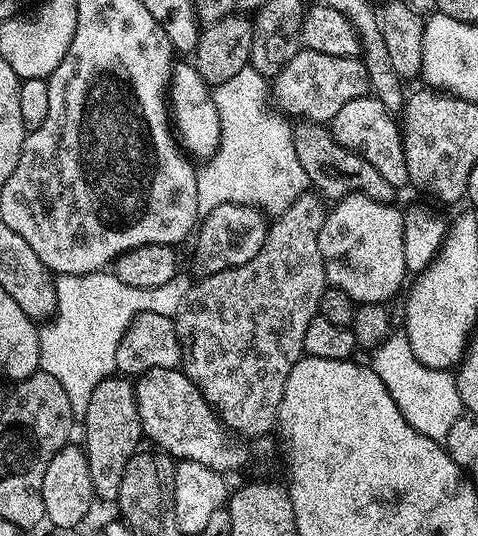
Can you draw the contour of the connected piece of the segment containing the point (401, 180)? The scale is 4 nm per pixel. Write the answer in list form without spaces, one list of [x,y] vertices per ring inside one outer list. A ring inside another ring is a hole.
[[[370,97],[365,101],[344,105],[344,109],[340,109],[340,113],[336,113],[336,117],[330,120],[328,130],[341,147],[349,147],[351,151],[363,155],[384,176],[388,185],[402,189],[409,184],[399,120],[378,98]]]

